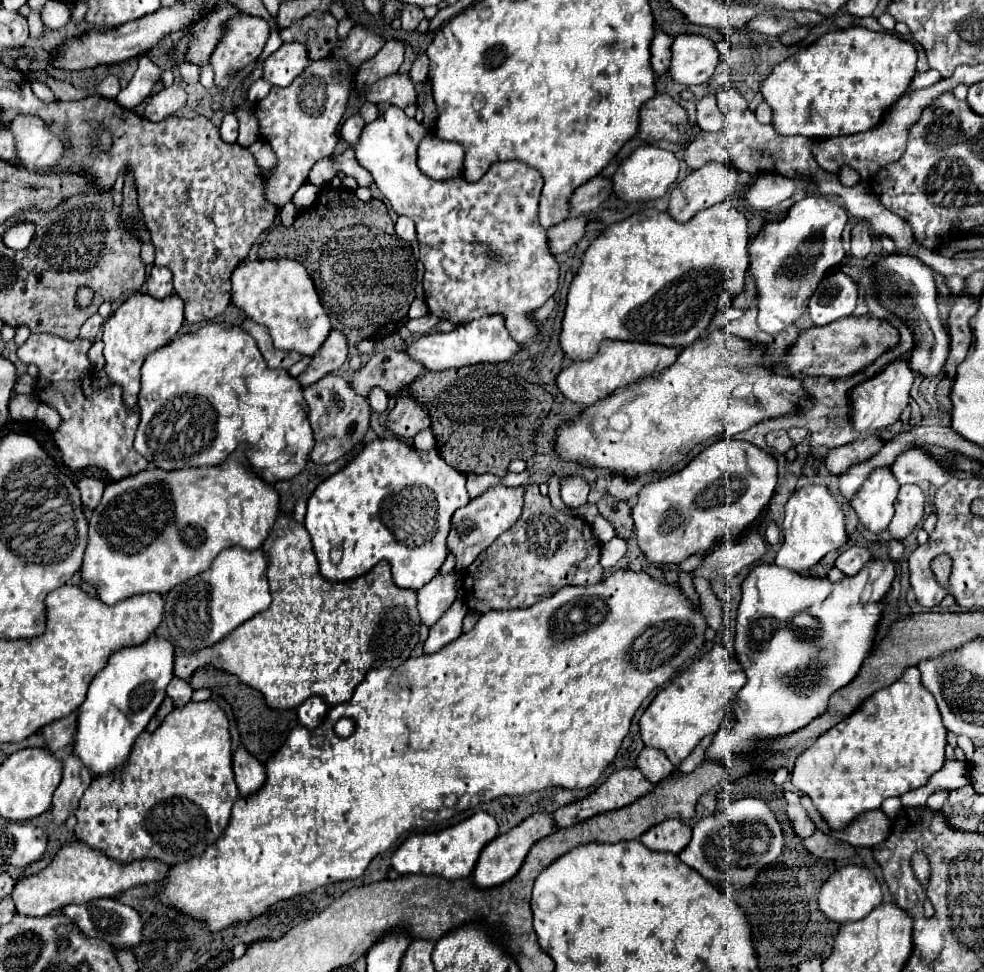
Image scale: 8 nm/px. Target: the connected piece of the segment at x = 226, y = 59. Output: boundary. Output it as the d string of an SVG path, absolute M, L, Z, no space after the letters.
M242 14L240 16L232 16L232 20L228 20L222 40L216 44L212 56L210 56L210 66L214 70L214 80L216 86L226 88L232 82L232 72L234 70L242 70L244 66L252 64L264 50L266 40L270 36L270 26L266 20L258 18L258 16L250 16L250 14Z

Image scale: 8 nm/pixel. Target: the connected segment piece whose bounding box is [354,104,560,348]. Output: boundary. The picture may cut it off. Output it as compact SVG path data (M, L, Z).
M394 104L388 106L384 110L382 116L378 116L374 122L366 124L362 134L360 134L360 140L358 144L354 146L356 148L356 158L358 162L374 176L374 182L380 190L380 194L384 198L388 198L388 202L392 204L392 210L398 214L398 216L408 216L412 220L416 220L416 232L418 232L418 242L420 242L420 260L424 264L424 294L426 294L426 306L428 306L428 314L430 316L436 316L440 320L450 320L454 326L460 326L460 324L466 324L466 322L472 322L472 320L478 320L482 316L502 316L504 318L504 324L506 324L506 330L510 332L510 336L524 344L524 346L536 346L536 348L544 348L544 334L542 334L542 326L540 322L534 318L534 310L538 310L556 290L558 290L558 278L560 278L560 264L556 260L556 256L550 252L548 248L548 236L546 236L546 230L544 226L540 224L538 220L538 200L540 200L540 192L542 192L542 176L538 174L538 170L522 164L522 162L496 162L490 166L490 170L482 176L482 180L478 182L466 182L462 176L458 178L452 178L452 180L432 180L428 176L424 176L418 166L416 166L416 150L418 150L418 144L424 140L424 134L428 132L428 128L420 122L416 122L414 118L408 118L404 114L402 108L396 108Z

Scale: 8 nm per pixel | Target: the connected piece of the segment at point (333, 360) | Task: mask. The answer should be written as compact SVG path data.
M332 330L328 340L322 344L322 348L314 354L312 364L306 368L306 372L300 374L302 386L314 384L316 380L324 378L330 372L338 372L344 362L348 360L348 342L346 336L338 330Z

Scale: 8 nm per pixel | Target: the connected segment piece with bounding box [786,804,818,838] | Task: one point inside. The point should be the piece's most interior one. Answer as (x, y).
(803, 826)

